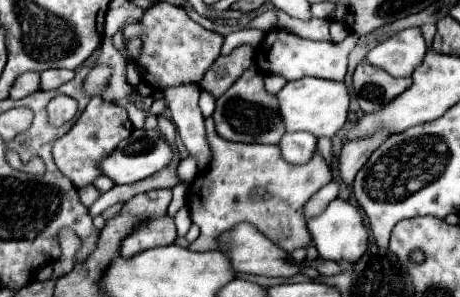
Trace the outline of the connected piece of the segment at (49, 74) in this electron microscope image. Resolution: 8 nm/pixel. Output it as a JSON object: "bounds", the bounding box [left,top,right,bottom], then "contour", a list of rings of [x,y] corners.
{"bounds":[41,69,75,89],"contour":[[[47,69],[41,73],[41,89],[57,89],[63,83],[71,81],[73,77],[75,73],[67,69]]]}

